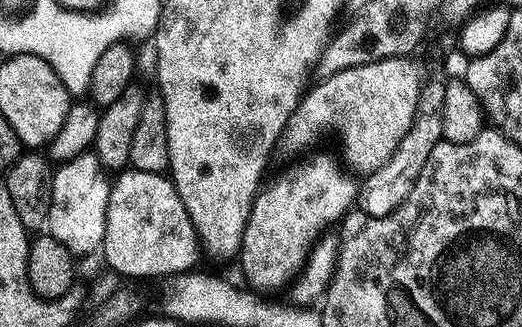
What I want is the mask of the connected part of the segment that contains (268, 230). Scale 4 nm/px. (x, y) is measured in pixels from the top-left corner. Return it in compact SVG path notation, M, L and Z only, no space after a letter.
M312 153L286 166L269 185L267 182L260 189L252 204L238 254L240 269L253 290L265 291L286 285L303 268L322 229L334 221L339 222L357 204L358 181L351 175L339 156Z

